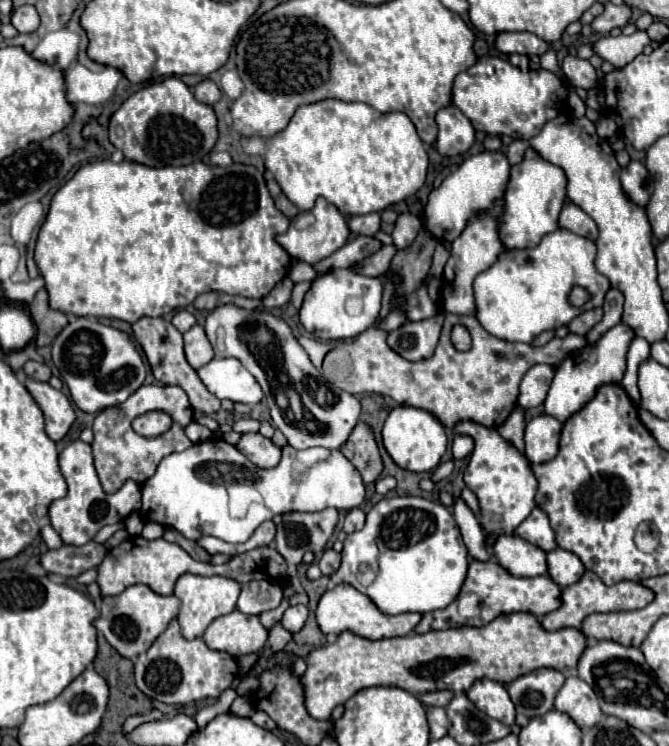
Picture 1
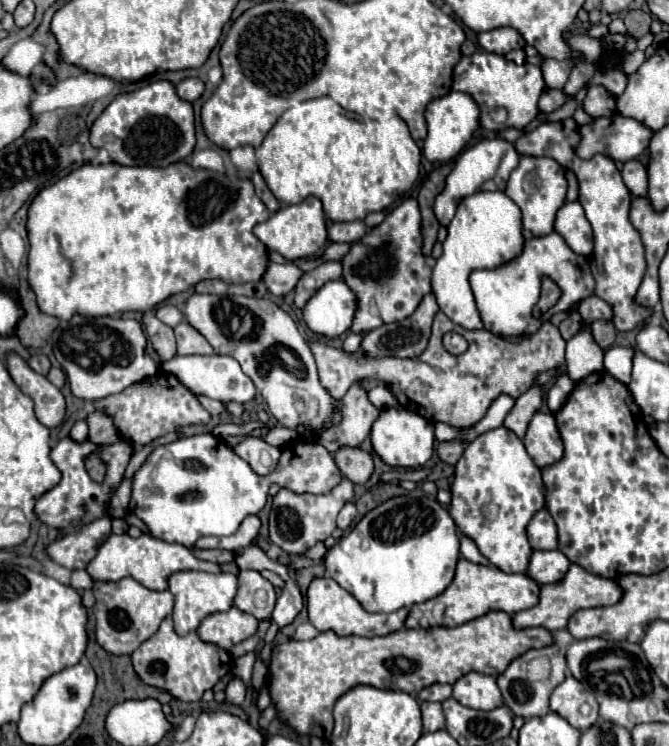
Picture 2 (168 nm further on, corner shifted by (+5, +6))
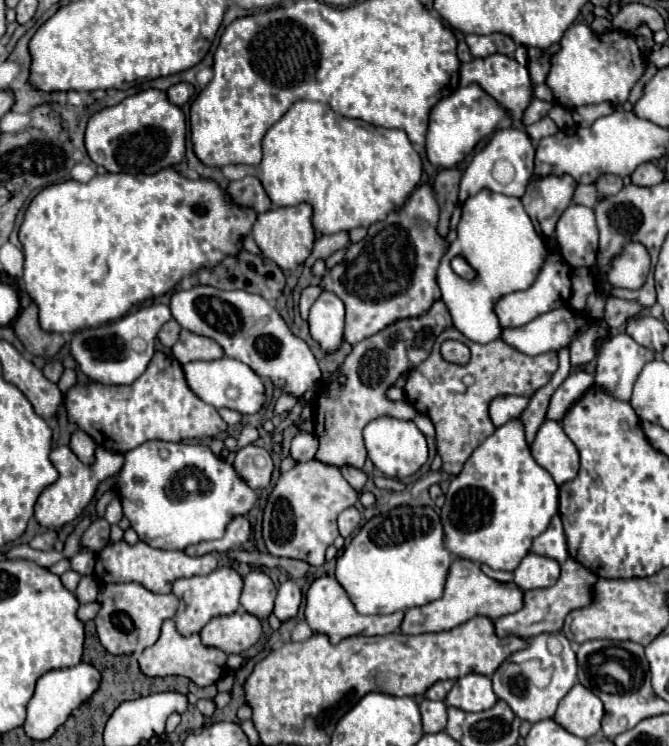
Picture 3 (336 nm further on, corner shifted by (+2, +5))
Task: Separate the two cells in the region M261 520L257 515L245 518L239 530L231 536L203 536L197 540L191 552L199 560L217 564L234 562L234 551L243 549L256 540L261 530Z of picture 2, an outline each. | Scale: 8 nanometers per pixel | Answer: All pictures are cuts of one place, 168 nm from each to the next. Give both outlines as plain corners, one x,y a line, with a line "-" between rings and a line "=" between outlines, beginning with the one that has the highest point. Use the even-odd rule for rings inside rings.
257,515
245,518
245,521
239,526
239,530
231,536
203,536
197,540
195,547
197,549
218,549
237,551
249,546
256,540
261,530
261,520
=
191,548
191,552
199,560
210,561
217,564
227,564
234,562
234,551
218,549
197,549

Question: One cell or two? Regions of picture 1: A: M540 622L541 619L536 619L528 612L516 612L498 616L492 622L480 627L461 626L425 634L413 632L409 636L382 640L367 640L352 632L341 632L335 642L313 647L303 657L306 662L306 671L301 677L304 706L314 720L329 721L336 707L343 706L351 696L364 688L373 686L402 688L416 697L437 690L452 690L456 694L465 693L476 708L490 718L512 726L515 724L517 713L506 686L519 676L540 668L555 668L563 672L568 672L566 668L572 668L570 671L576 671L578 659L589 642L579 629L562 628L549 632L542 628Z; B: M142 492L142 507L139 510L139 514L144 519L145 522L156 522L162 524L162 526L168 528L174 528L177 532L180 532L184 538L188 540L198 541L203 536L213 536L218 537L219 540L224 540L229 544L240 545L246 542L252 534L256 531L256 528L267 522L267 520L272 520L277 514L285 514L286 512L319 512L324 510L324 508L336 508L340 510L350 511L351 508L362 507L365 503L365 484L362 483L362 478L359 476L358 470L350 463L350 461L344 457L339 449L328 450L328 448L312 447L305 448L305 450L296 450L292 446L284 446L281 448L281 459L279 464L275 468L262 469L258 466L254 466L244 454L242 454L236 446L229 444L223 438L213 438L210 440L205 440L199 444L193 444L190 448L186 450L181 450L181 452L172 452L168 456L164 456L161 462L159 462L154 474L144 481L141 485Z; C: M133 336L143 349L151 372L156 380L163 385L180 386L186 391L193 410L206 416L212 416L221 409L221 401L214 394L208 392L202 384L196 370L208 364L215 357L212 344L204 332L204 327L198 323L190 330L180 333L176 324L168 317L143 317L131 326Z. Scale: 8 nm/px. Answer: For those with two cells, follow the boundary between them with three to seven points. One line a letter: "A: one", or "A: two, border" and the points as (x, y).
A: two, border (505, 686), (499, 681), (482, 677), (476, 679), (465, 693)
B: one
C: two, border (183, 333), (182, 347), (185, 359), (195, 370)

